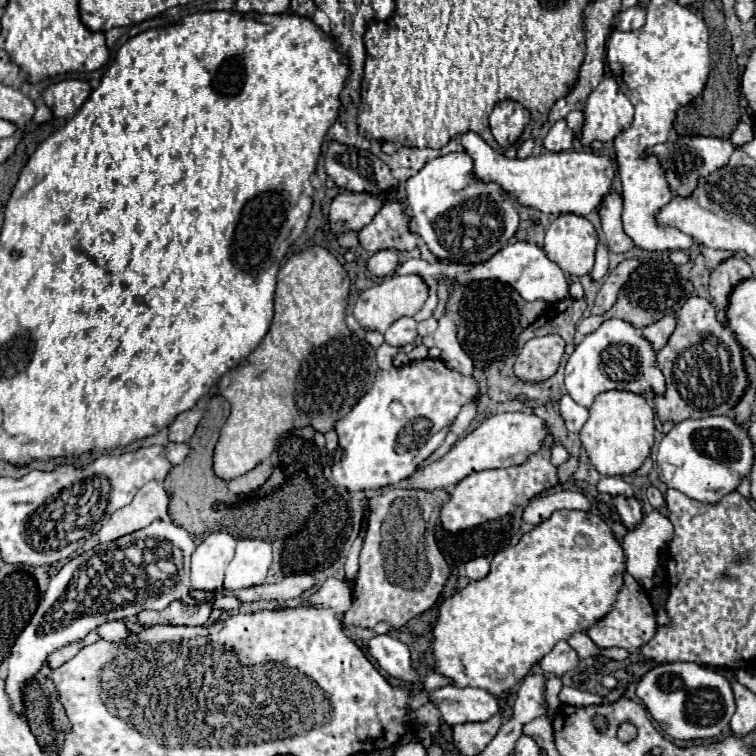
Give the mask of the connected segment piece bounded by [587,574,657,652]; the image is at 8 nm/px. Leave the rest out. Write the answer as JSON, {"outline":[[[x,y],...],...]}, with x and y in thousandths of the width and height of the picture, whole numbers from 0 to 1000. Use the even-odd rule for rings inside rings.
{"outline":[[[827,759],[827,775],[819,783],[811,807],[792,825],[787,825],[776,839],[795,857],[819,854],[832,862],[843,862],[851,852],[856,852],[866,841],[866,836],[869,836],[869,817],[866,817],[866,807],[858,796],[856,786],[851,783],[851,778],[845,775],[845,770],[837,762]]]}

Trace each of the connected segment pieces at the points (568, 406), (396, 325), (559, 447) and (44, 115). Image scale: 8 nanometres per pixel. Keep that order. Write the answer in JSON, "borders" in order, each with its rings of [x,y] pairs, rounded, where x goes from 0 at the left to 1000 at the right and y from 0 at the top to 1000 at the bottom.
{"borders":[[[[750,521],[739,529],[739,545],[742,545],[745,556],[747,556],[750,569],[753,569],[753,571],[761,571],[761,574],[771,566],[771,561],[774,561],[776,553],[779,553],[779,542],[771,540],[771,537],[766,537],[766,534],[763,534],[755,524],[750,524]]],[[[528,421],[509,439],[509,455],[515,458],[538,458],[552,447],[552,426],[549,421]]],[[[737,585],[737,587],[731,590],[731,595],[729,595],[729,611],[731,611],[734,616],[742,616],[750,606],[753,606],[753,601],[750,601],[747,590],[745,590],[742,585]]],[[[46,132],[46,151],[41,156],[44,164],[54,164],[54,161],[62,161],[67,156],[67,148],[65,143],[60,143],[60,138],[54,132]]]]}

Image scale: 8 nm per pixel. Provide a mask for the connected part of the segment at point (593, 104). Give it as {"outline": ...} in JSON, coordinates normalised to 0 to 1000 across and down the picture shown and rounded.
{"outline":[[[798,103],[774,138],[774,164],[766,190],[776,196],[784,185],[808,188],[837,161],[837,138],[811,103]]]}

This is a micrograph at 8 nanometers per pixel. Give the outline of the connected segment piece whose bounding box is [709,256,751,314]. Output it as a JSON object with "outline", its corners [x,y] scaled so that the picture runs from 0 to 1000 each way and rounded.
{"outline":[[[964,339],[943,354],[938,370],[938,389],[954,415],[959,410],[959,402],[964,399],[964,386],[970,384],[970,376],[985,368],[993,368],[993,352],[978,339]]]}

